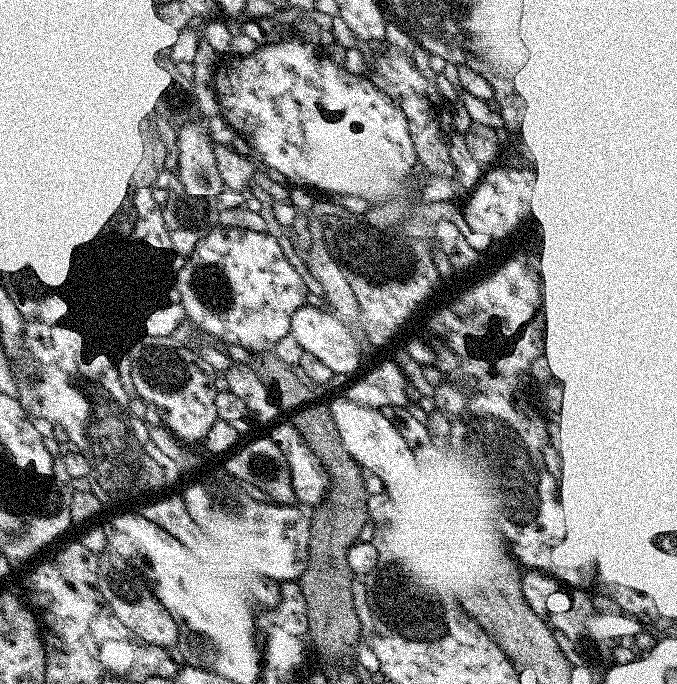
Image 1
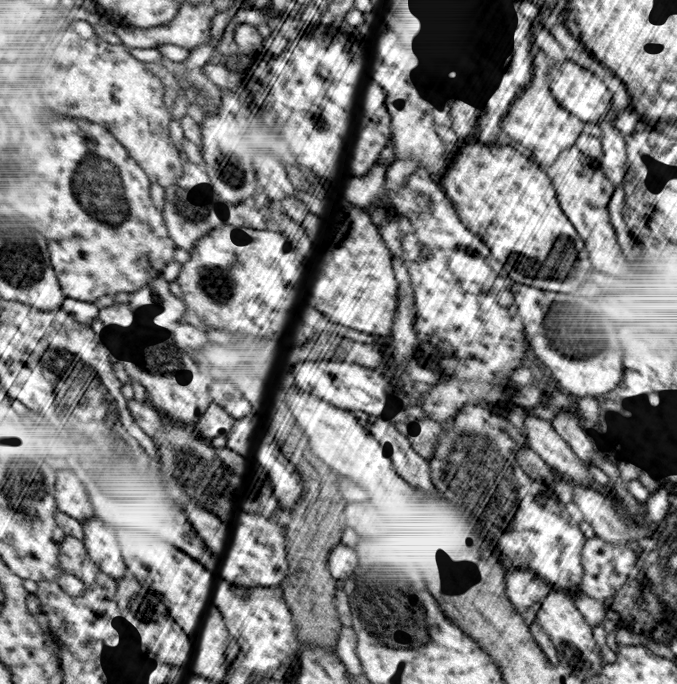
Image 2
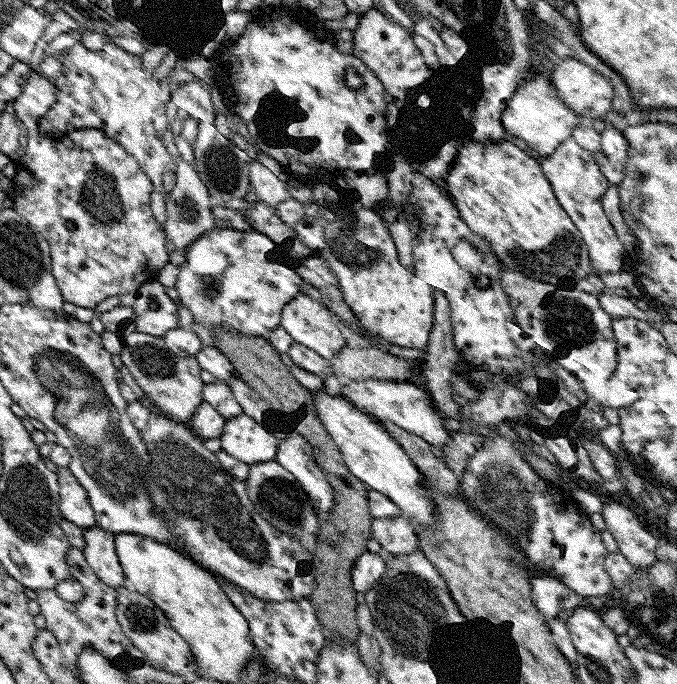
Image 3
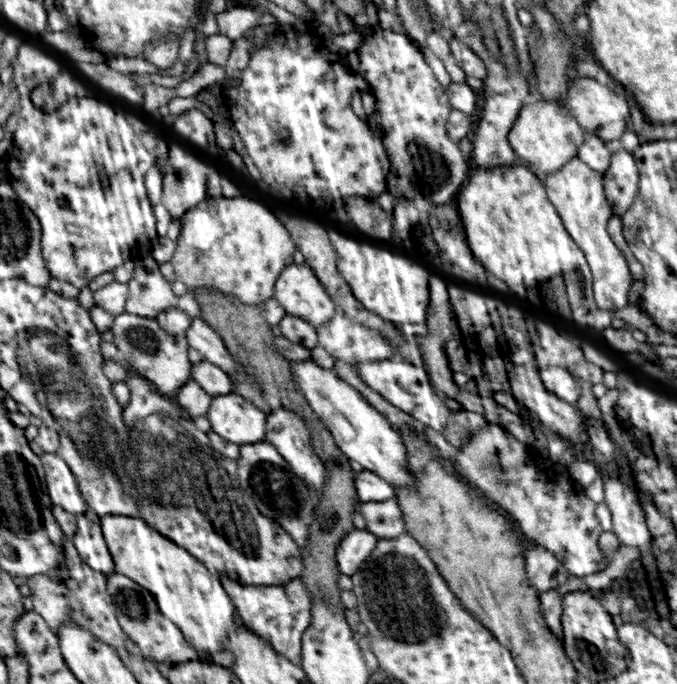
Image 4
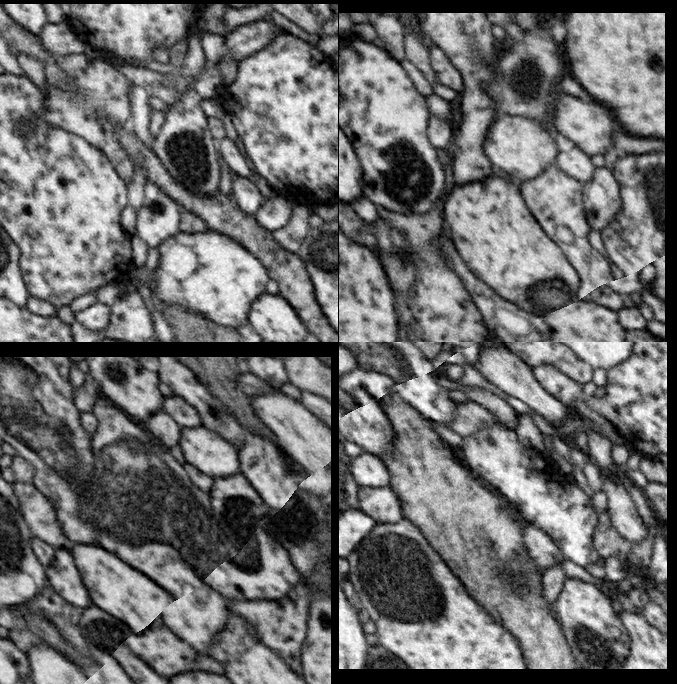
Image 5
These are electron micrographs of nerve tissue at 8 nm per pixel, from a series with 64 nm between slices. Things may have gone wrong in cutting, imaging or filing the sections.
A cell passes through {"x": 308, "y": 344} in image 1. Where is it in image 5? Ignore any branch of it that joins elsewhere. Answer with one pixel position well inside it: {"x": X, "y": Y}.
{"x": 274, "y": 319}

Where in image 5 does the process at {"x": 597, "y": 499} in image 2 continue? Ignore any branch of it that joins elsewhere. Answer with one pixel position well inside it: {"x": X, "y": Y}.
{"x": 625, "y": 518}

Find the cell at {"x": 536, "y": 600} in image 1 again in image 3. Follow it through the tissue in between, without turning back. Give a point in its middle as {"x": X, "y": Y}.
{"x": 550, "y": 597}

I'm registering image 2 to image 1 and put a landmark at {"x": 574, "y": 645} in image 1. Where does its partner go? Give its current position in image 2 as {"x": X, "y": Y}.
{"x": 555, "y": 647}

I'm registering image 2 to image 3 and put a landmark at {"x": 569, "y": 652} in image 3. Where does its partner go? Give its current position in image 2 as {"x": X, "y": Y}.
{"x": 546, "y": 640}

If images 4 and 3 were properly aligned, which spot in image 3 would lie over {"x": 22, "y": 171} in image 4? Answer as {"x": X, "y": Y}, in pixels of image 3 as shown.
{"x": 30, "y": 195}

